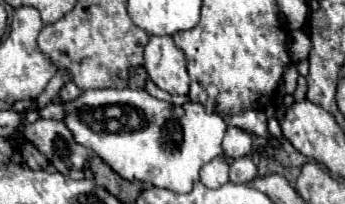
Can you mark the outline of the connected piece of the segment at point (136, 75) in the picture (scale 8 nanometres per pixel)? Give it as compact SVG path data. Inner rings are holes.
M143 67L133 69L129 77L129 87L144 89L146 83L146 71Z

